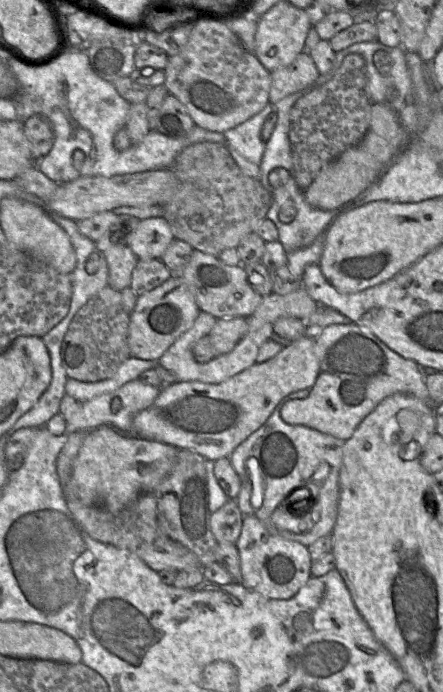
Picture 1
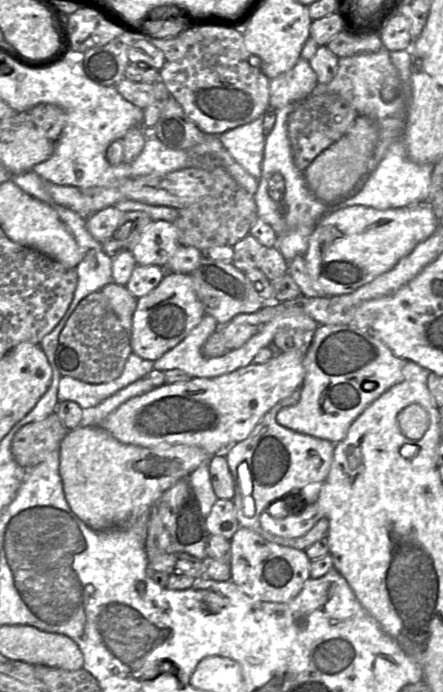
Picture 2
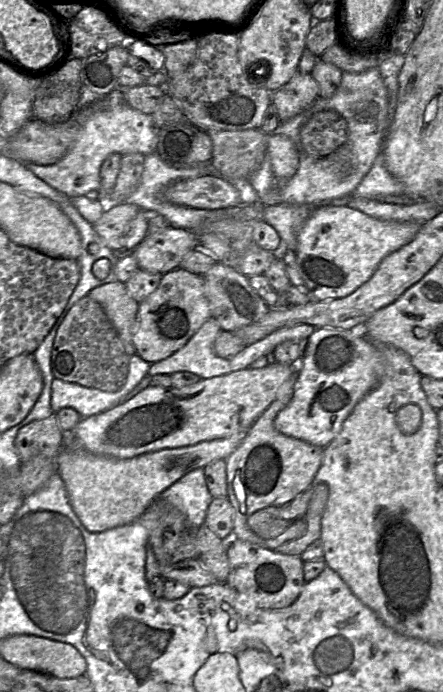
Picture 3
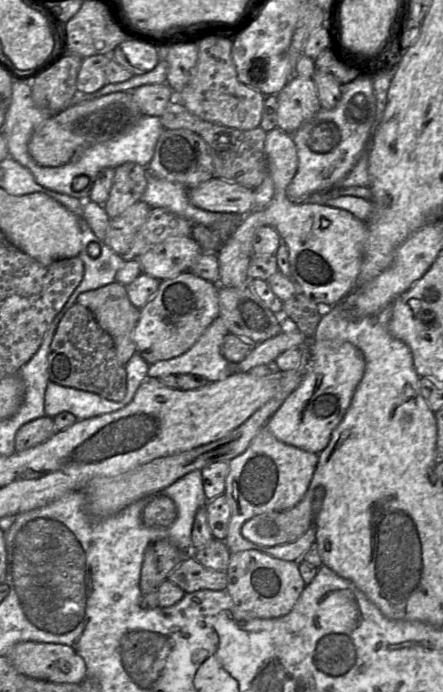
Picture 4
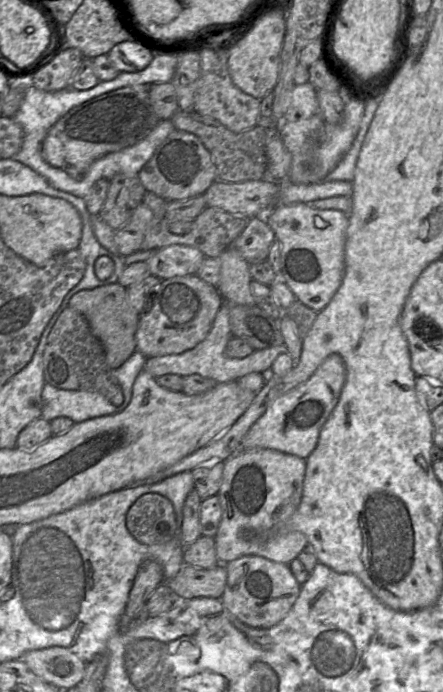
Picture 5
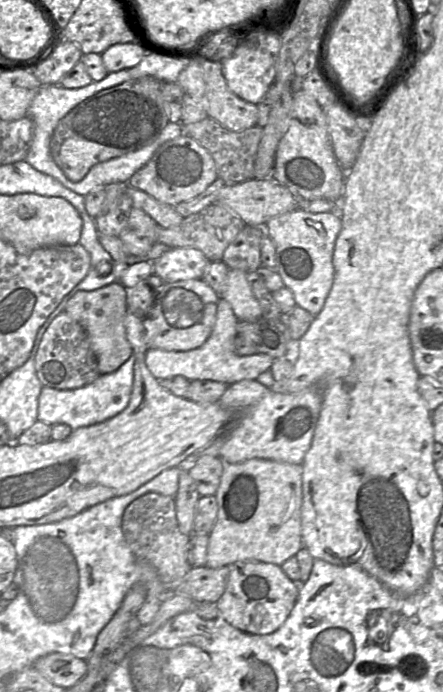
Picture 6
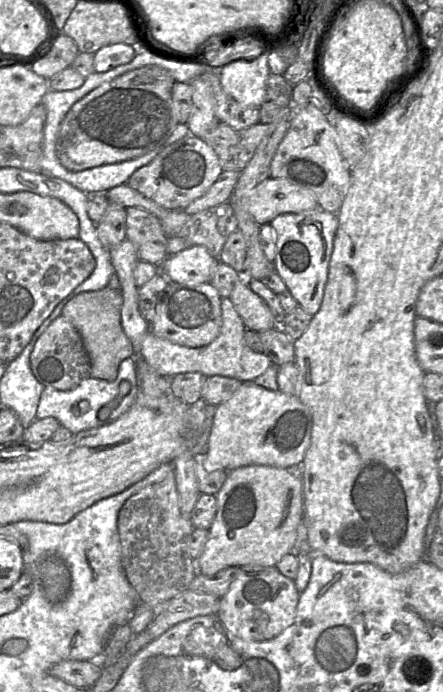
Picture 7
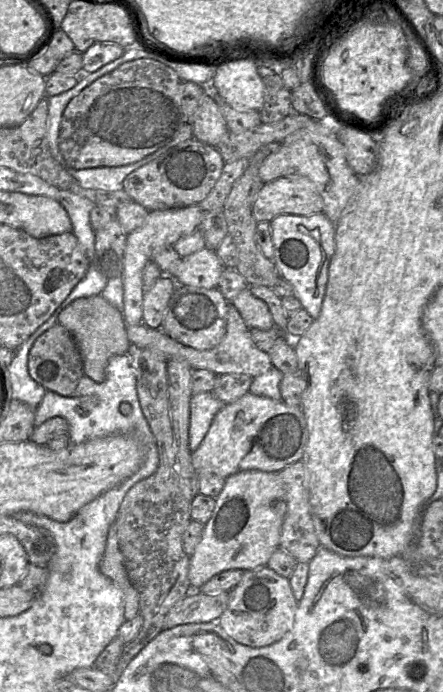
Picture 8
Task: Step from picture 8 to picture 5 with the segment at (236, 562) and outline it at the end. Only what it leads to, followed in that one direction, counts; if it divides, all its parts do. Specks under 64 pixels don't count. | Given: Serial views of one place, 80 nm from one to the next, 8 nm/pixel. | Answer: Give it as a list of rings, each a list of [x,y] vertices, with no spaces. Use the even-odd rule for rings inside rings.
[[[268,448],[242,450],[224,461],[222,482],[217,494],[222,509],[214,536],[219,564],[246,555],[289,564],[308,546],[307,537],[290,526],[290,518],[298,508],[303,492],[306,460]],[[244,532],[256,532],[258,539],[245,538]]]

